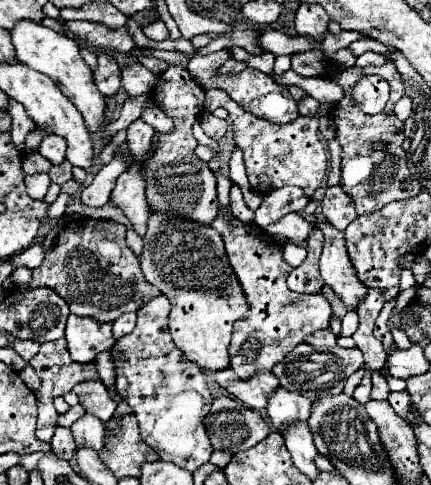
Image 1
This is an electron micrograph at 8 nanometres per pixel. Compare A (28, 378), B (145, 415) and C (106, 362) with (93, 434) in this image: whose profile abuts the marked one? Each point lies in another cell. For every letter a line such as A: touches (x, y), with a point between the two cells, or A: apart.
A: apart
B: apart
C: apart

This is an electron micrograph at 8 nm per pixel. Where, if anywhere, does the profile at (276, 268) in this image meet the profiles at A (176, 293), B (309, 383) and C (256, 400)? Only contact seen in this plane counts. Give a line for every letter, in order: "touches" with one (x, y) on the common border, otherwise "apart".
A: touches (240, 286)
B: touches (287, 354)
C: touches (251, 376)

